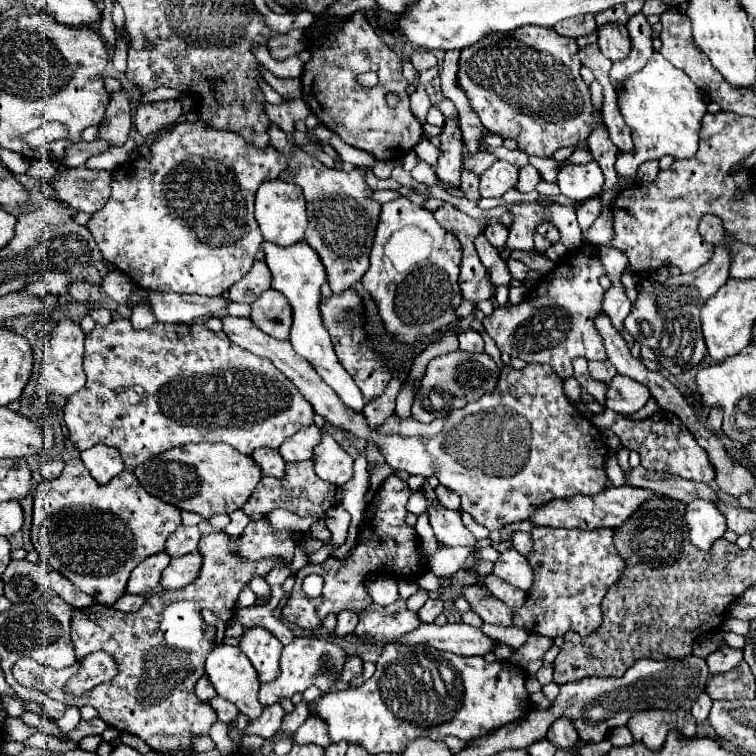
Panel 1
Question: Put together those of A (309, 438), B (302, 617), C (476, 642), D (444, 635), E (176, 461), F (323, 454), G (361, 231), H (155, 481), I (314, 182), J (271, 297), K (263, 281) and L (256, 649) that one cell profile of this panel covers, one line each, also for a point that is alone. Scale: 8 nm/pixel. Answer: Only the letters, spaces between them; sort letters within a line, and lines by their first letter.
A
B
C D
E H
F
G I
J
K
L

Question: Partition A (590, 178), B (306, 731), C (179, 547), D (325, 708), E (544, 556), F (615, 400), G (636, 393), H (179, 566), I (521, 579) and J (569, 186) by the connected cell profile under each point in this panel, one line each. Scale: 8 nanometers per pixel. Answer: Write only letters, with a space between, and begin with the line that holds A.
A J
B
C
D
E
F G
H
I

